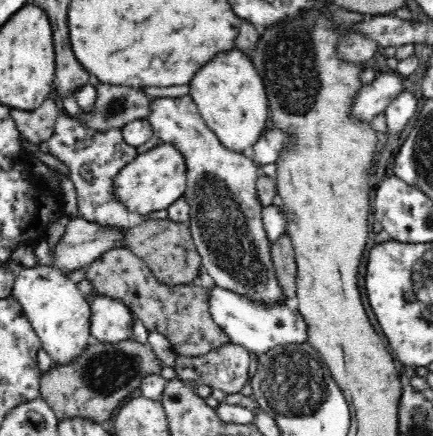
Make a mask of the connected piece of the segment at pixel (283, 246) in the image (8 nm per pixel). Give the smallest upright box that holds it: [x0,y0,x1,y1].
[271,233,297,304]

